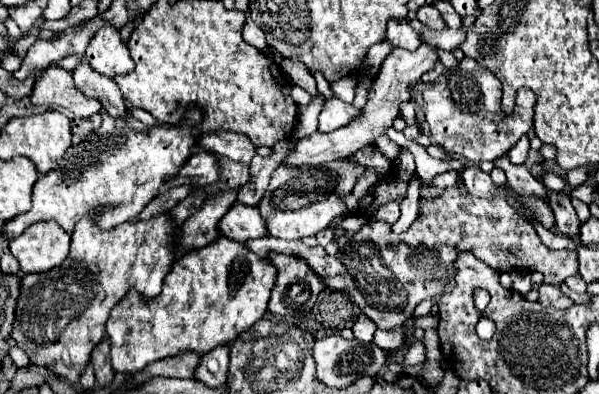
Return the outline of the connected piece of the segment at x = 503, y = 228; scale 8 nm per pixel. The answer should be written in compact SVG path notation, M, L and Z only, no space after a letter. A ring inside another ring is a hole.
M457 186L445 190L445 194L433 202L419 200L419 216L407 232L393 234L391 224L371 220L353 234L353 238L345 242L345 248L335 256L327 256L321 246L309 248L301 242L283 242L271 236L247 240L245 246L261 258L267 258L269 252L277 250L307 260L327 288L347 292L361 312L379 328L401 326L419 302L443 294L449 284L449 272L455 268L457 252L463 250L475 252L479 260L497 272L541 272L547 284L561 284L565 278L575 276L579 268L575 252L547 248L535 228L513 212L503 196L461 196ZM371 298L379 298L379 306L375 306Z

